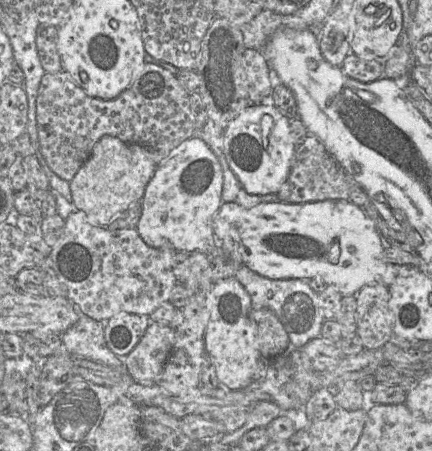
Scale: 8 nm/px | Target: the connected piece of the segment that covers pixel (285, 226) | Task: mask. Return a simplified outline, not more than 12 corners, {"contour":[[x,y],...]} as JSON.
{"contour":[[349,200],[223,202],[223,249],[355,296],[397,276]]}

